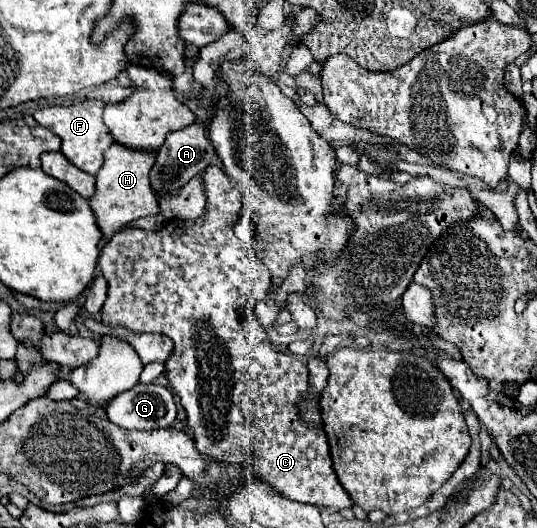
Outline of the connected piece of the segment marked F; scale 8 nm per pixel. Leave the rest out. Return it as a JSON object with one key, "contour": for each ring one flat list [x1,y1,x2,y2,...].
{"contour":[[87,100,87,104,77,104,77,106,47,106,43,110,37,110,33,118,61,138,61,152,63,156,67,156,71,164,75,164,87,174,97,174,99,168,103,166,103,154,113,142,111,134,107,132,101,120,103,108,105,108,103,102]]}

